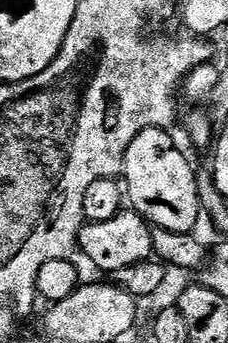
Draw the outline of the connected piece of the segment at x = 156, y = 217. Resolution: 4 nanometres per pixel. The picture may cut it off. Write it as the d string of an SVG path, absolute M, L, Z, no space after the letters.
M157 126L141 130L136 140L132 140L124 163L124 190L129 205L151 227L181 234L194 234L197 231L200 217L197 173L186 158L185 153L177 150L167 131Z

